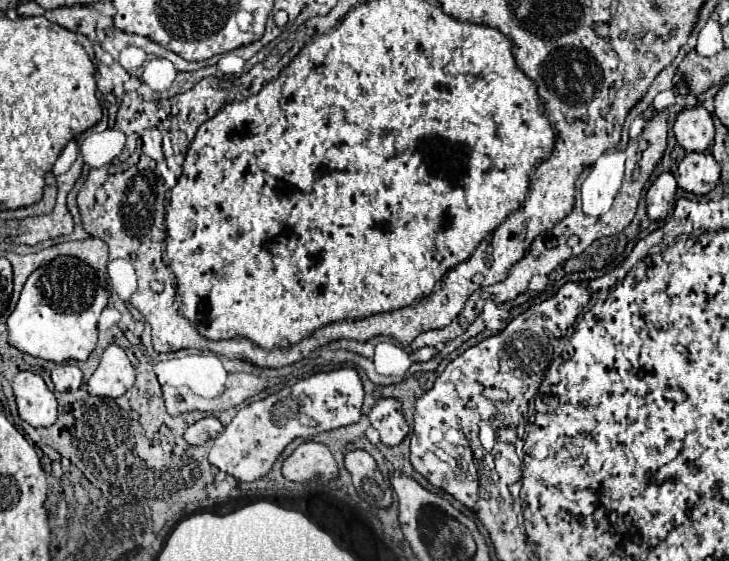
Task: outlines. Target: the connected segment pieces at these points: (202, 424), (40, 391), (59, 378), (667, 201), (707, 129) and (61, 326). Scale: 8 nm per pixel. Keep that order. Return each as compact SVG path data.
M209 415L205 419L199 419L197 423L193 423L187 431L185 431L185 441L189 445L203 445L207 443L209 439L213 439L219 431L223 429L223 425L219 423L217 417Z
M21 371L13 379L13 393L19 415L33 427L49 427L57 419L57 399L41 379L31 371Z
M57 365L51 371L51 379L57 391L75 391L83 383L83 373L77 365Z
M661 173L647 191L647 215L649 219L663 219L667 217L669 209L675 205L677 181L673 173Z
M703 105L683 109L673 123L677 143L687 151L707 151L713 143L713 117Z
M57 257L51 263L45 263L43 267L39 267L37 271L33 271L29 275L29 279L21 291L19 303L7 319L7 327L9 327L7 341L27 355L49 359L55 363L63 363L69 359L87 361L87 357L95 349L97 321L105 307L107 307L107 293L99 285L95 269L75 257Z

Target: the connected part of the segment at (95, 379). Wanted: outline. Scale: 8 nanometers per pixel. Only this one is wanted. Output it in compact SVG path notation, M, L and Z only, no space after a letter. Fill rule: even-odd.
M109 345L97 371L87 381L87 391L95 397L117 399L135 385L135 369L119 345Z

